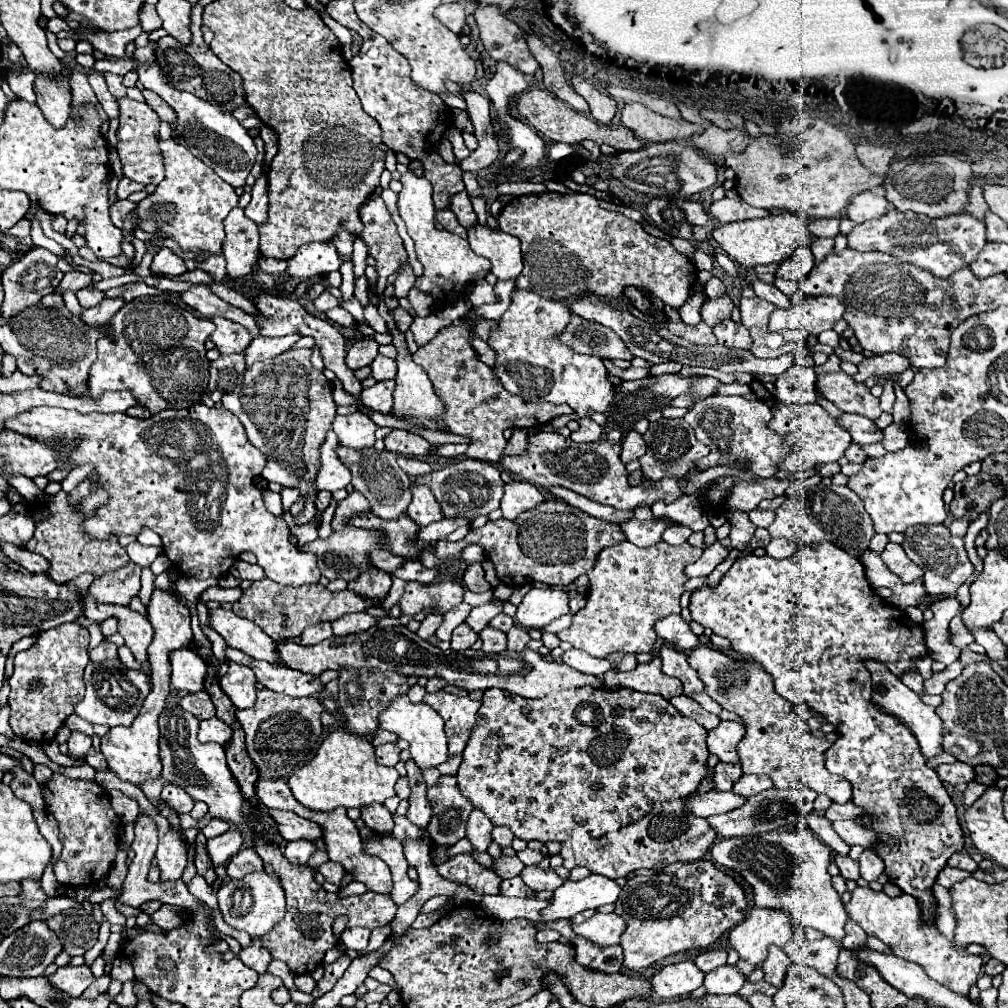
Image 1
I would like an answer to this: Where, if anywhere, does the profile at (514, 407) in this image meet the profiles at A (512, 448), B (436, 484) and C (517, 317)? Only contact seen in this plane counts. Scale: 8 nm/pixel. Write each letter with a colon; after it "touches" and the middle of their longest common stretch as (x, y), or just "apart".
A: touches (502, 450)
B: touches (481, 459)
C: touches (523, 398)

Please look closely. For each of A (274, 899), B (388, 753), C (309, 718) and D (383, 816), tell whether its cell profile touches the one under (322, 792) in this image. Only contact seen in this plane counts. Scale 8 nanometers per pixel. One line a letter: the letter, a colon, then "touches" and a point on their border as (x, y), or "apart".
A: apart
B: touches (380, 763)
C: touches (307, 760)
D: touches (371, 803)

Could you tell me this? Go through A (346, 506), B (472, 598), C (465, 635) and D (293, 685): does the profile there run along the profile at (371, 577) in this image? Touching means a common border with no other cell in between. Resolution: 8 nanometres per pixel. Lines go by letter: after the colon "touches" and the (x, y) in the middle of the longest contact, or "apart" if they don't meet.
A: apart
B: apart
C: apart
D: apart

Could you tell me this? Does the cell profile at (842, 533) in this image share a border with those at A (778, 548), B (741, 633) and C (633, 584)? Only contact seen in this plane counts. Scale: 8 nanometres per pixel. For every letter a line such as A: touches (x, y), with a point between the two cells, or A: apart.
A: touches (787, 538)
B: touches (831, 543)
C: apart

